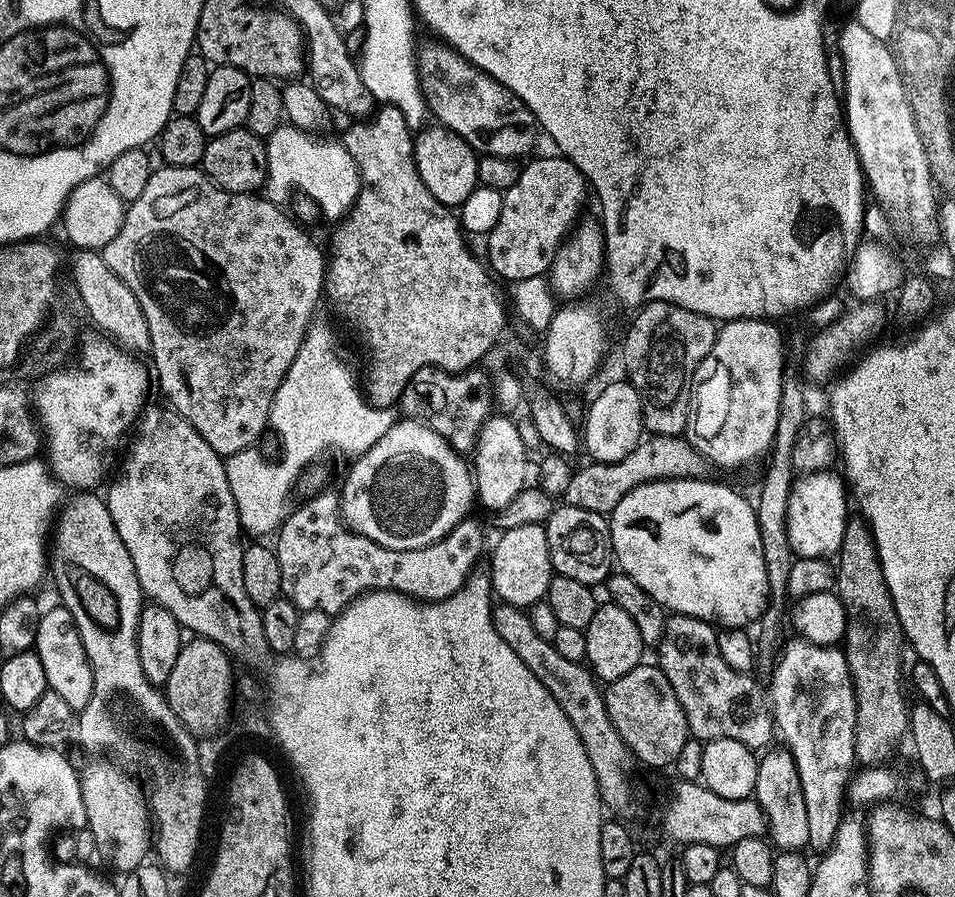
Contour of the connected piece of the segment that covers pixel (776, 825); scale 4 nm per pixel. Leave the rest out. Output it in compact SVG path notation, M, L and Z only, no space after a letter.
M785 748L771 749L759 759L756 770L755 790L753 797L761 810L765 823L766 834L772 846L779 851L803 851L809 845L809 823L807 821L805 796L801 792L801 780L798 778L797 766L793 756Z

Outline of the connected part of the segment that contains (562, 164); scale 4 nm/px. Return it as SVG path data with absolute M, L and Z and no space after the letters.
M551 155L541 160L529 159L520 177L503 189L502 214L498 214L498 222L486 236L486 264L501 281L515 282L545 275L555 264L556 253L565 243L570 229L577 223L576 215L584 199L590 196L583 174L563 156Z

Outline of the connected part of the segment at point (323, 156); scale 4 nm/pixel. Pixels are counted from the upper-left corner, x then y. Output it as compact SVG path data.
M285 122L278 130L274 130L274 134L267 136L267 199L274 204L283 205L292 188L297 188L302 195L309 196L330 219L339 221L352 211L358 198L360 171L339 139L319 140L308 132L311 131Z

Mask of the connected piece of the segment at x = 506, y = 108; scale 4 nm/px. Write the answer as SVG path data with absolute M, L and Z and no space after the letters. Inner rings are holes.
M436 52L422 60L422 87L427 111L433 117L436 115L443 127L459 134L477 154L485 152L500 160L527 157L527 152L536 144L536 132L538 136L533 112L509 88L502 87L463 59L444 52Z

